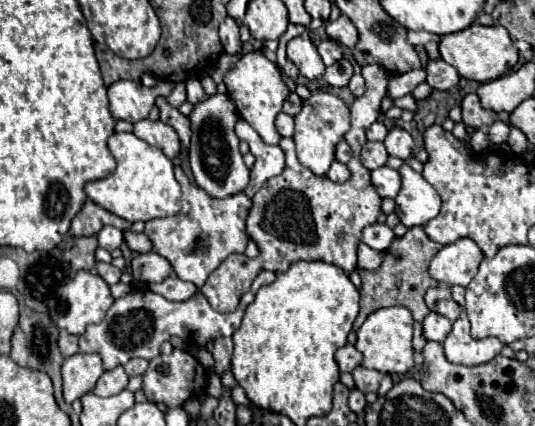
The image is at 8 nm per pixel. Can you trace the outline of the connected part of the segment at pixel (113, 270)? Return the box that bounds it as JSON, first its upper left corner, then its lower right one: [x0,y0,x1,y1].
[96,262,120,284]

